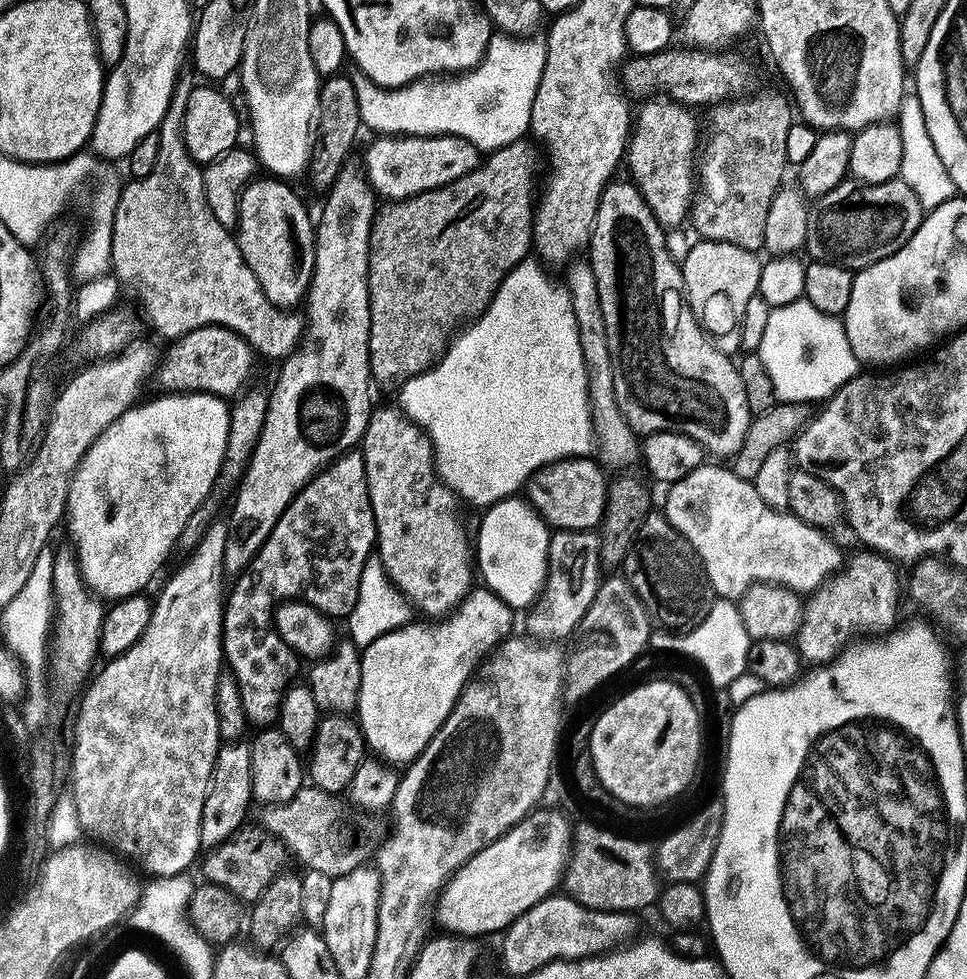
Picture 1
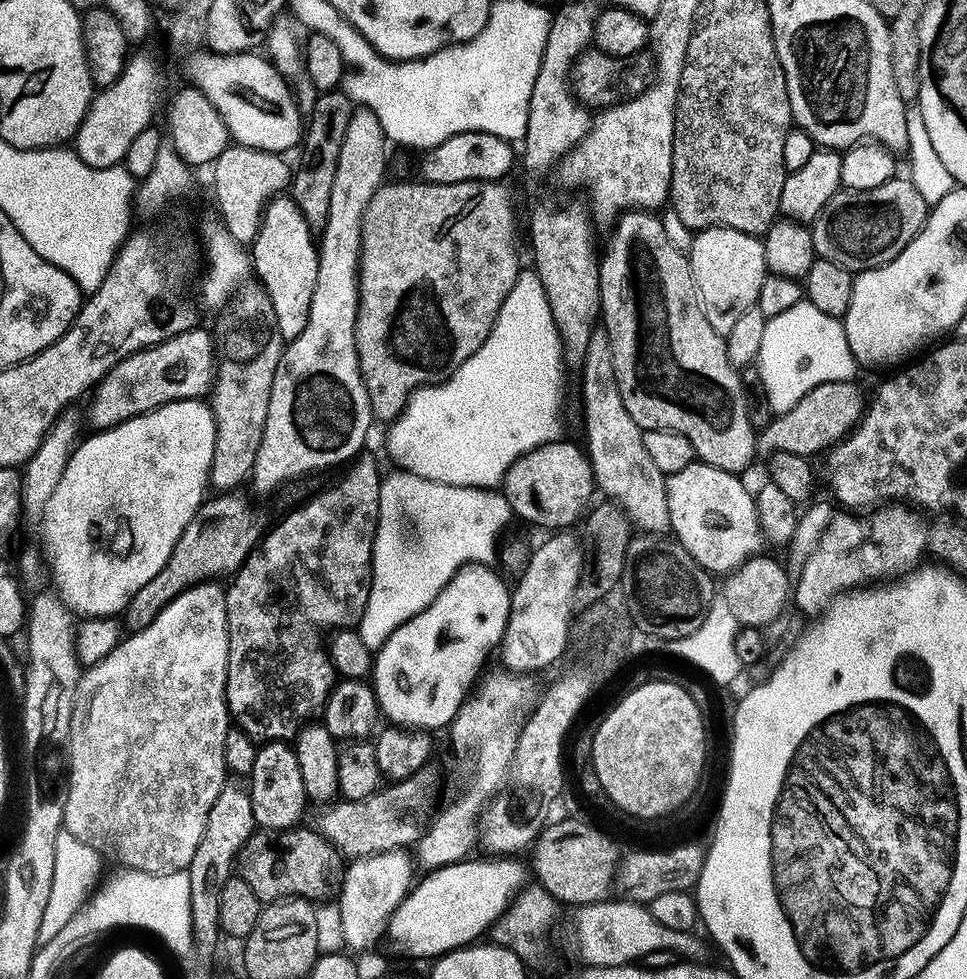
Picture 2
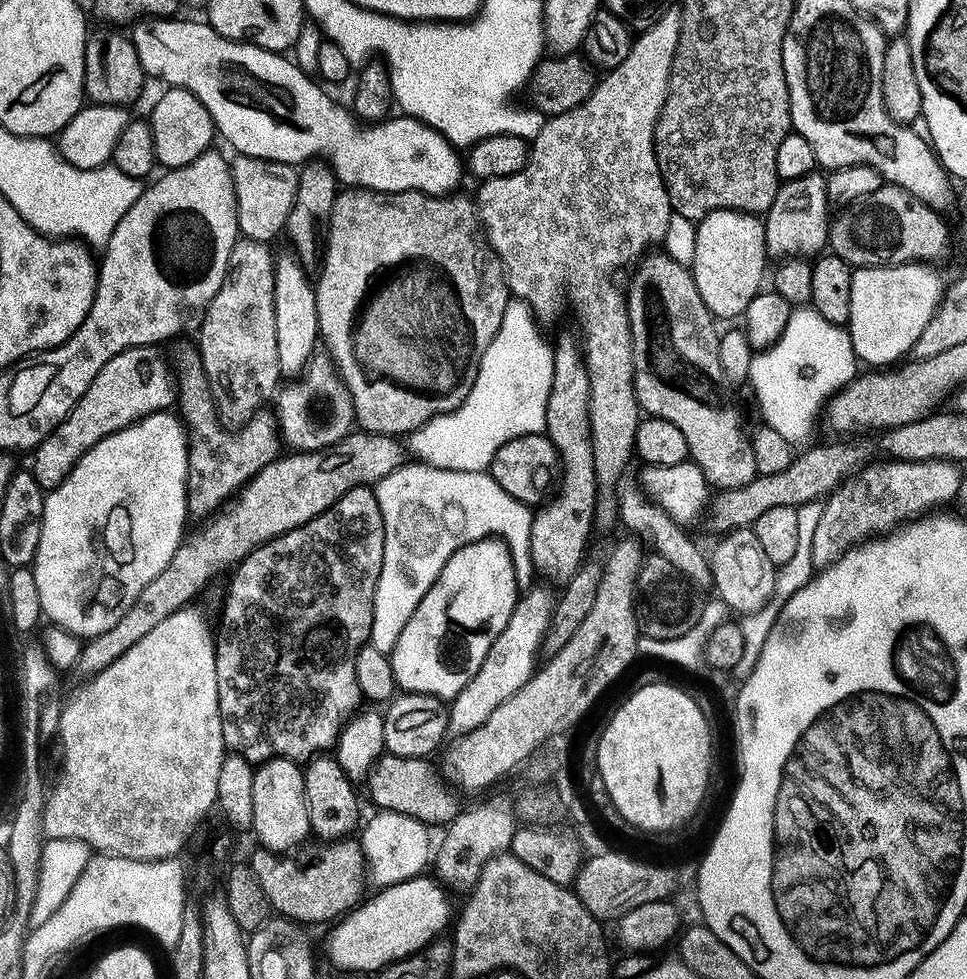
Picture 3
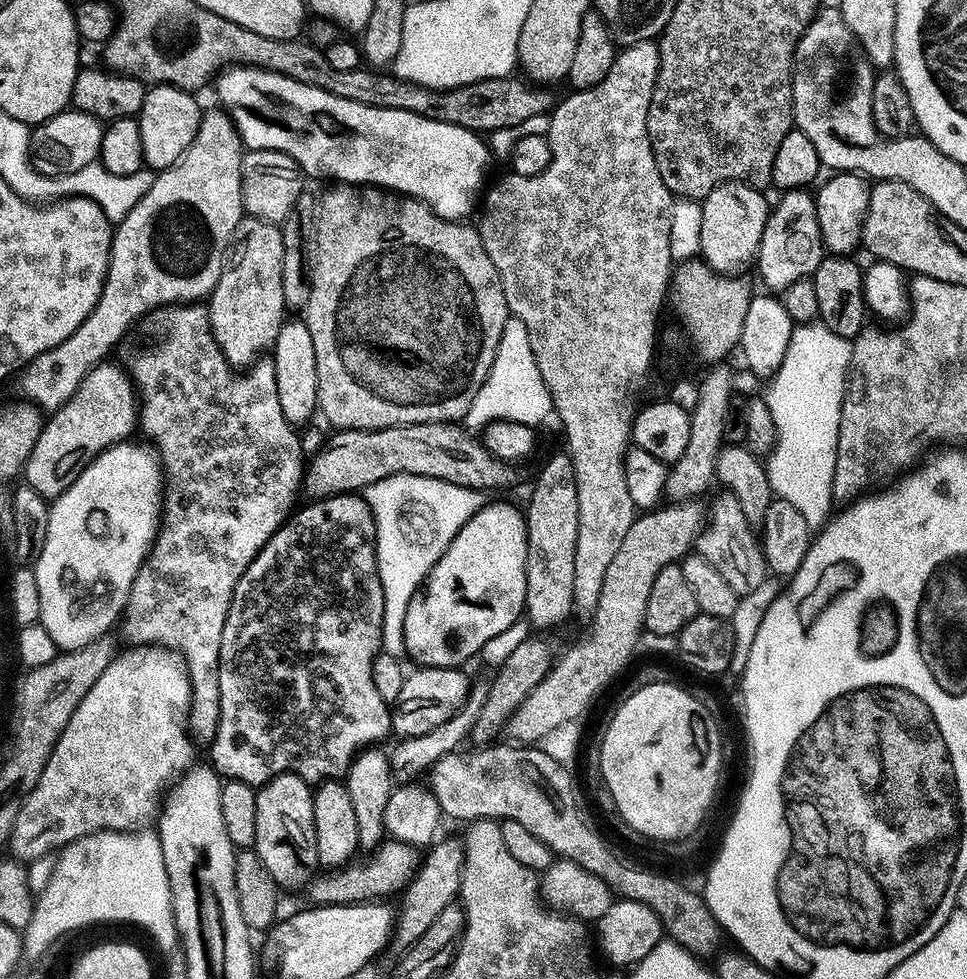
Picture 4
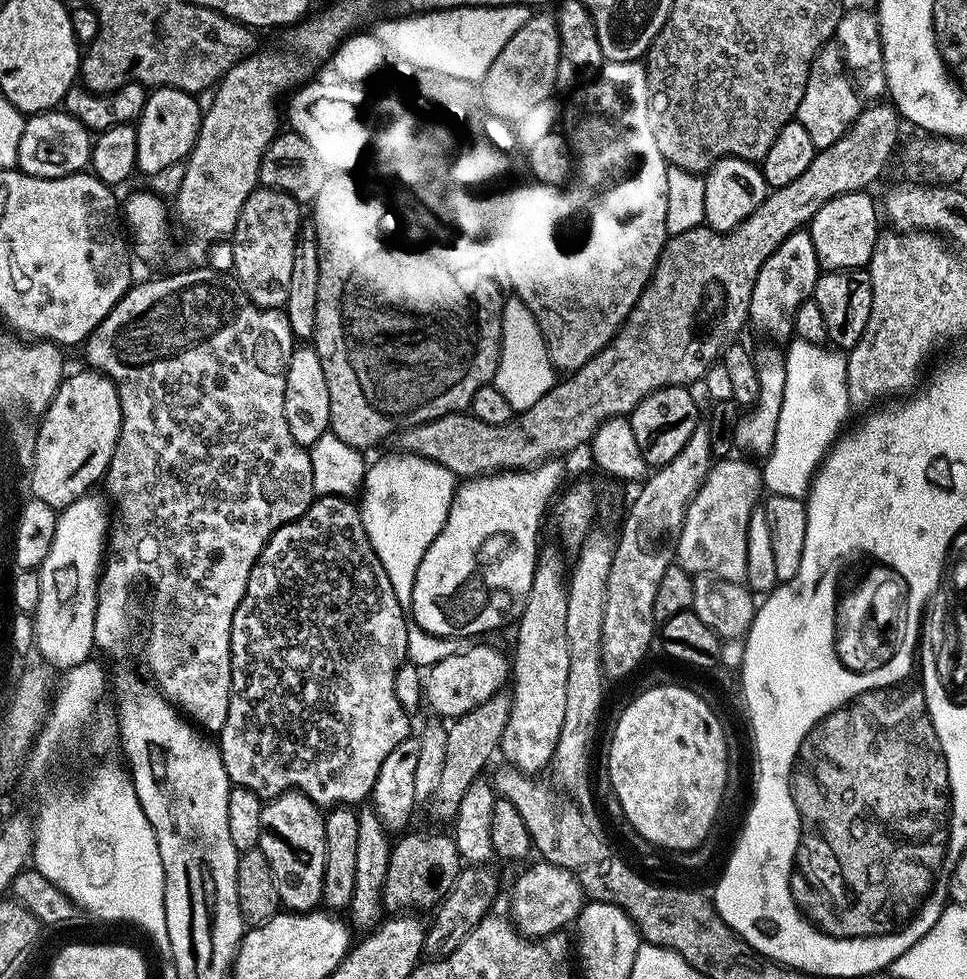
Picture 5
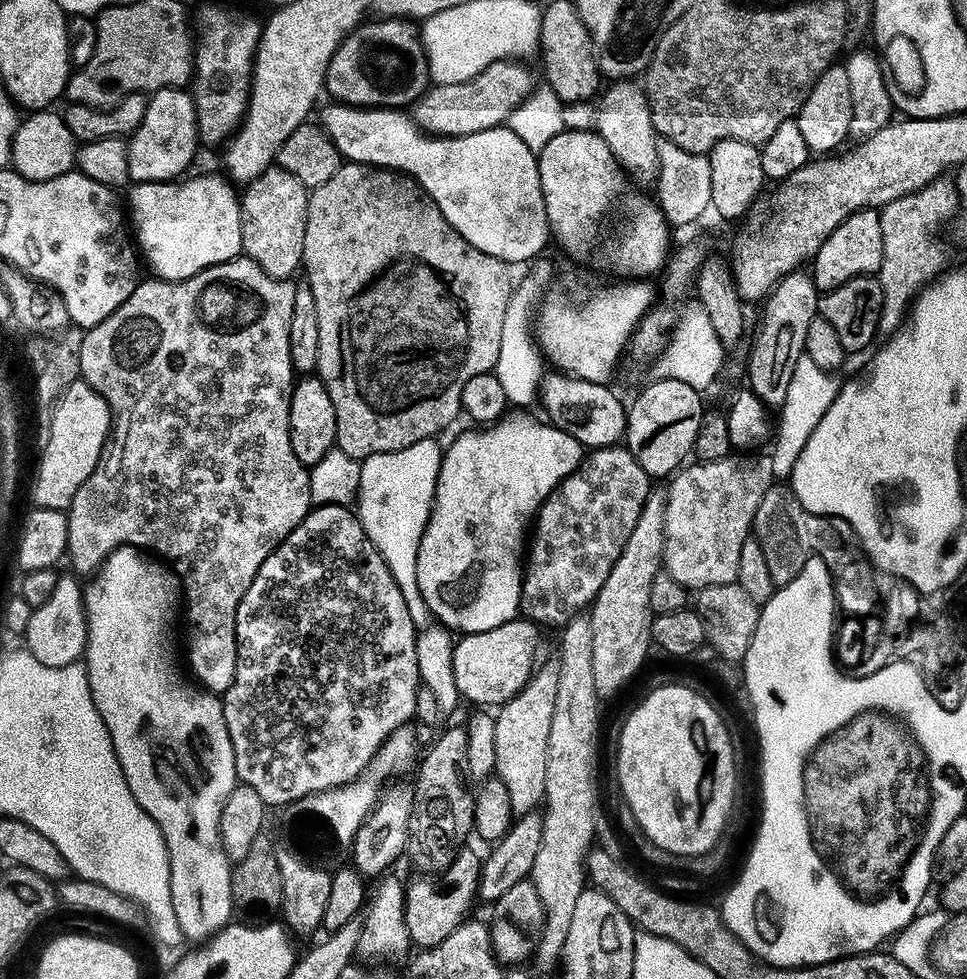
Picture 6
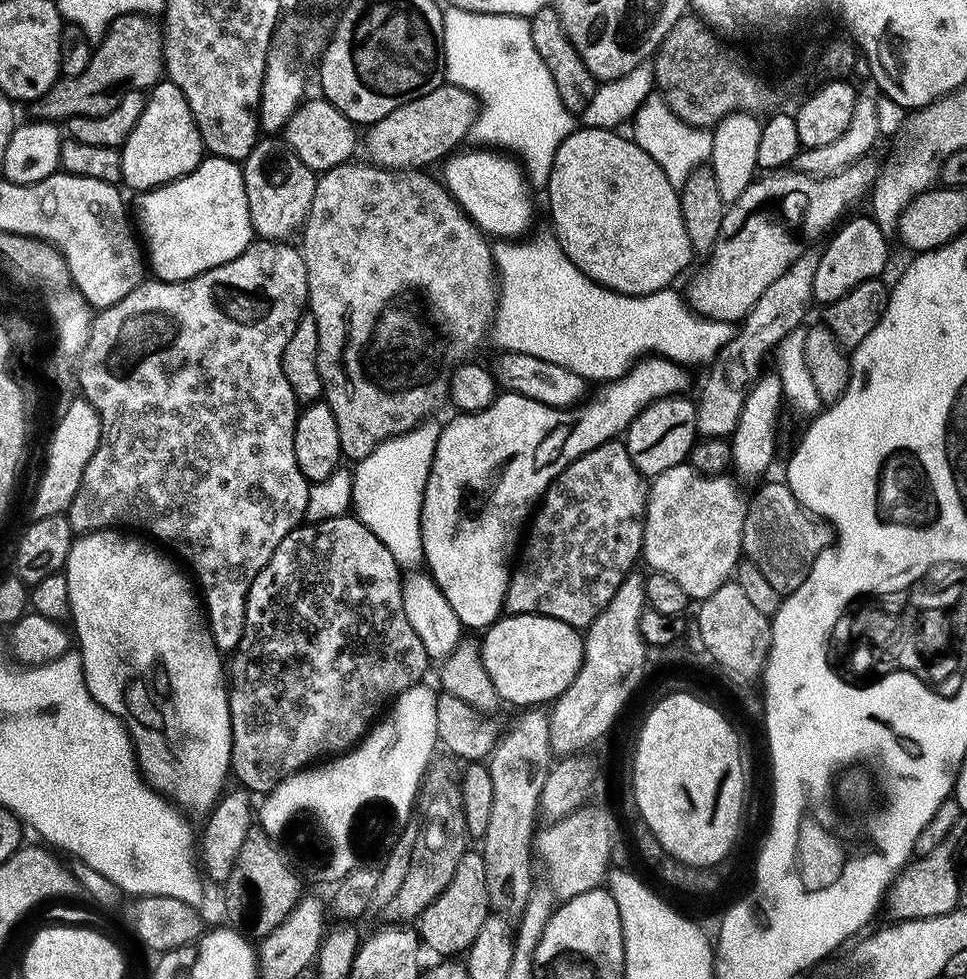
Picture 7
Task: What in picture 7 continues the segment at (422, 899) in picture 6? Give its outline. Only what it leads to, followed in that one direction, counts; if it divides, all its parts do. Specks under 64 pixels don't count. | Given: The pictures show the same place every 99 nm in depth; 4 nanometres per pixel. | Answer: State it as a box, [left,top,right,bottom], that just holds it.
[418,850,490,958]

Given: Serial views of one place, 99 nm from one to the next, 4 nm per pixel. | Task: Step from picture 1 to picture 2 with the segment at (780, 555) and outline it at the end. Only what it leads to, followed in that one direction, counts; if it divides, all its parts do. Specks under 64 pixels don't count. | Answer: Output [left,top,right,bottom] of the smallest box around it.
[666,462,765,574]

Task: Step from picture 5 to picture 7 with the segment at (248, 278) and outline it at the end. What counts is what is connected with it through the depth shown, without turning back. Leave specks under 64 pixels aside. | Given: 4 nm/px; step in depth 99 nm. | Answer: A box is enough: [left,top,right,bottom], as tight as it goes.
[242,138,318,242]

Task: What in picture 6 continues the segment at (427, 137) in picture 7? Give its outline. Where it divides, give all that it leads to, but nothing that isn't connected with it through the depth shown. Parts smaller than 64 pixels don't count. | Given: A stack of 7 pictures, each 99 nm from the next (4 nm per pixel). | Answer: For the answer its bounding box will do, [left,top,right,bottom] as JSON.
[412,60,534,136]

